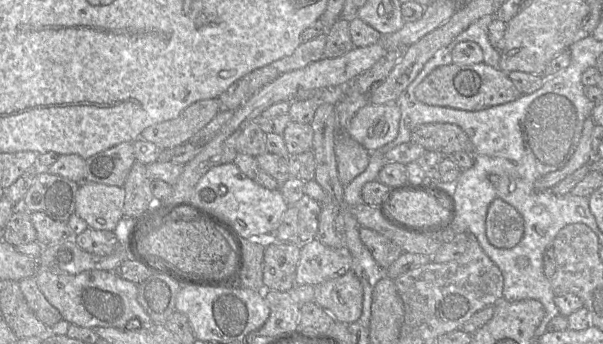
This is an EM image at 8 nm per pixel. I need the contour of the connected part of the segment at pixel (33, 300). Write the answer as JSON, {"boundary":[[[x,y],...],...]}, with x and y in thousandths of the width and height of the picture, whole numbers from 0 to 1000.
{"boundary":[[[56,805],[32,817],[32,834],[50,898],[78,951],[86,951],[104,930],[96,898],[85,887],[66,846]]]}

